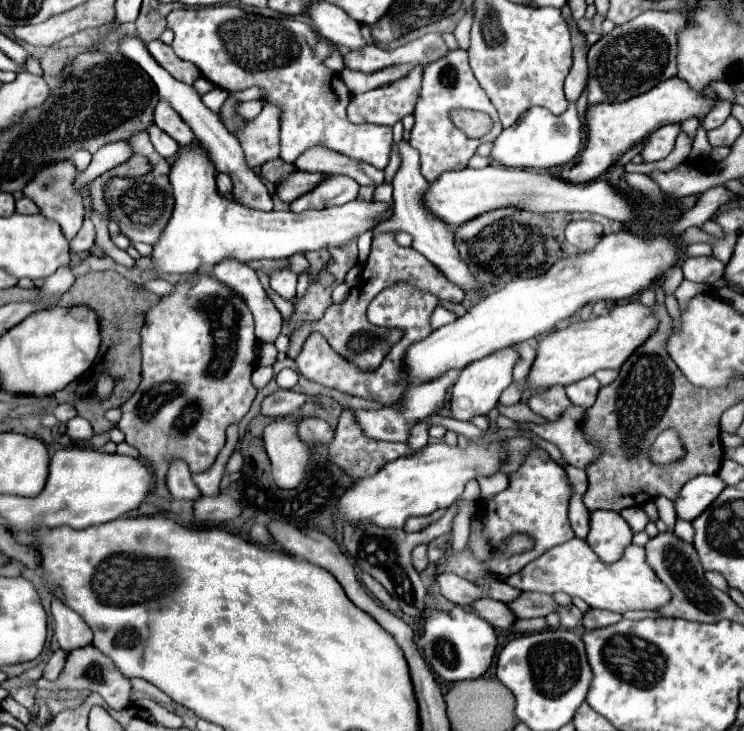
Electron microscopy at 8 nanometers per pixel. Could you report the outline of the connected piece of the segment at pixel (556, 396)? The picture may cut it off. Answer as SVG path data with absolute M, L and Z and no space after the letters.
M549 388L549 392L539 392L539 394L533 394L529 398L529 408L543 416L545 420L557 420L561 418L571 406L571 402L567 400L567 394L565 394L565 388Z

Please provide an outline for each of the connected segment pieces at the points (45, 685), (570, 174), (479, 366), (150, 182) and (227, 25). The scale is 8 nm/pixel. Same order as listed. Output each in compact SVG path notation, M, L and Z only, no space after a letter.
M83 646L77 648L73 652L69 652L65 668L61 672L61 676L55 681L48 681L40 678L34 682L38 689L46 690L89 690L89 692L97 692L103 696L103 700L113 708L113 710L121 710L129 704L129 692L131 692L131 682L121 676L121 672L115 668L113 660L109 656L105 656L101 650L97 650L95 646Z
M669 78L661 84L657 84L655 88L651 88L649 92L639 94L625 102L589 104L587 112L585 112L587 138L585 138L583 150L579 152L579 160L571 168L559 166L551 174L569 184L587 184L587 182L595 180L599 174L603 174L609 166L613 166L629 148L647 140L649 134L655 132L657 128L675 124L675 122L683 122L691 116L701 118L709 112L709 108L713 104L715 102L703 98L701 92L693 92L683 80L677 80L677 78Z
M505 348L501 352L493 352L493 356L485 356L483 360L477 360L477 362L465 366L459 380L453 384L451 416L455 420L463 420L463 422L473 420L475 416L487 416L497 406L501 392L513 382L511 370L513 370L515 362L517 362L517 352L513 348Z
M145 132L133 134L129 138L129 144L135 154L149 156L153 170L143 176L137 176L137 178L109 178L105 182L105 204L109 208L109 218L119 224L119 228L131 242L153 244L157 240L161 228L165 228L165 224L169 220L169 212L173 210L173 194L169 188L169 178L167 178L171 166L163 156L153 152L151 142Z
M203 6L201 10L199 8L173 10L167 16L167 26L175 32L175 40L171 44L175 54L181 60L193 62L209 82L217 84L223 90L245 90L251 86L259 86L265 90L263 102L273 100L273 104L281 104L281 158L285 162L295 162L295 158L309 146L321 144L345 156L365 160L379 170L387 168L393 144L391 128L349 122L347 118L349 98L343 98L341 108L335 108L337 104L337 92L333 86L335 74L323 66L323 60L333 52L333 46L309 24L293 18L265 18L249 14L237 6Z

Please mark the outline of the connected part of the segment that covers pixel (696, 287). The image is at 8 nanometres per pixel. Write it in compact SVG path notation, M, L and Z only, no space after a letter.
M683 280L683 282L679 284L679 288L675 290L675 298L677 298L679 306L685 308L687 300L691 300L695 294L705 292L705 290L707 290L707 286L703 286L703 284L693 284L693 282L689 282L689 280Z

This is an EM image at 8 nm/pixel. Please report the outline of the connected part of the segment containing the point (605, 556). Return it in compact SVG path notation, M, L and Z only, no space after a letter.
M595 510L589 516L589 534L587 544L603 562L615 562L621 558L621 552L631 544L629 524L613 510Z

